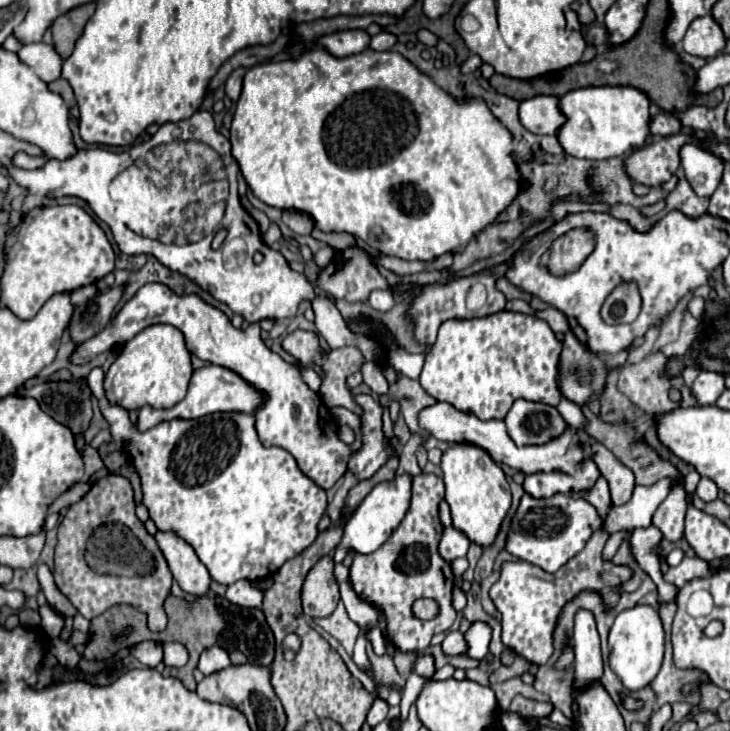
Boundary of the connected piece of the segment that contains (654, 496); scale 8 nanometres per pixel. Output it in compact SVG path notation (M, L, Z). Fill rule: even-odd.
M660 478L652 486L636 486L634 494L628 504L614 506L606 518L604 530L608 534L620 532L620 530L636 530L636 528L648 528L652 524L652 514L660 506L660 502L670 492L670 478Z

